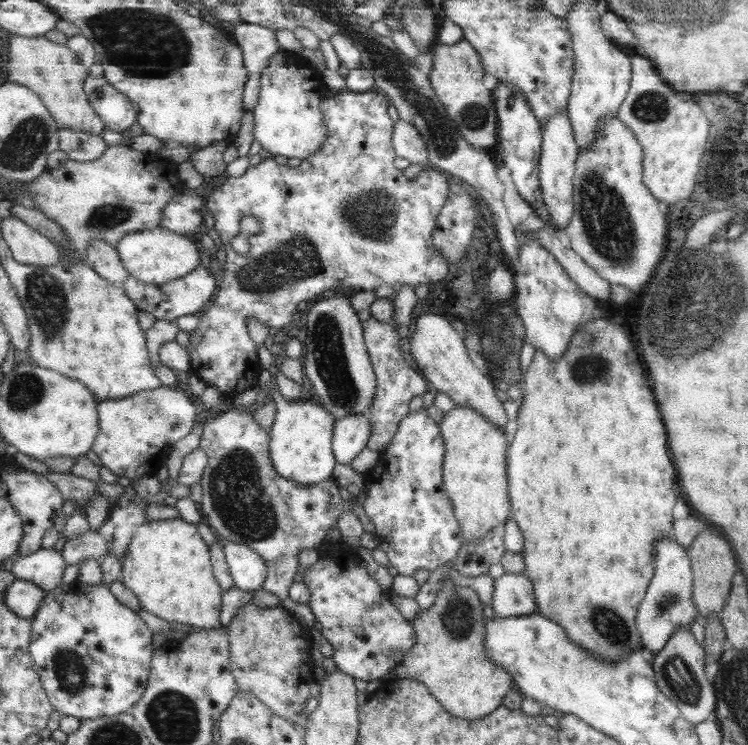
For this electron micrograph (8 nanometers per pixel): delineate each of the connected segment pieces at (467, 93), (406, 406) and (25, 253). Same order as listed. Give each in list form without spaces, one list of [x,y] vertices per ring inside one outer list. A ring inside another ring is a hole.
[[[464,39],[455,45],[445,45],[437,42],[433,47],[433,67],[430,81],[436,90],[440,101],[445,105],[447,114],[457,123],[459,134],[470,145],[477,144],[477,148],[487,148],[495,144],[496,108],[493,108],[491,94],[481,86],[483,63],[479,62],[480,55],[475,47]]]
[[[369,318],[364,323],[364,337],[370,358],[377,378],[377,391],[372,407],[366,413],[367,419],[373,422],[373,434],[368,442],[368,448],[381,451],[390,445],[397,435],[401,422],[412,411],[412,400],[417,396],[425,395],[427,382],[425,376],[413,364],[408,352],[409,338],[405,338],[396,321],[387,322]]]
[[[17,216],[3,219],[2,237],[17,262],[35,266],[55,266],[61,262],[62,249]]]

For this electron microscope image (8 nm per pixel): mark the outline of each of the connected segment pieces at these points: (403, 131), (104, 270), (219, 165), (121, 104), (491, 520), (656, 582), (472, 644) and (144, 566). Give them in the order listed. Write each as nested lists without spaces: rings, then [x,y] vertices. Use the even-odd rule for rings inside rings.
[[[399,118],[394,128],[393,144],[397,156],[413,164],[427,164],[426,168],[431,167],[427,143],[410,122]]]
[[[94,238],[90,242],[87,261],[103,278],[117,285],[122,285],[130,277],[119,251],[104,240]]]
[[[228,140],[215,141],[205,148],[197,149],[190,162],[206,179],[224,178],[228,167],[224,160],[224,152],[229,145]]]
[[[88,76],[84,82],[85,94],[106,126],[116,132],[129,131],[138,122],[133,101],[117,90],[104,76]]]
[[[455,407],[445,414],[440,423],[446,444],[444,462],[444,483],[452,499],[460,535],[463,543],[473,542],[483,537],[485,533],[499,529],[509,518],[509,502],[505,494],[505,468],[503,468],[503,452],[505,452],[506,432],[493,426],[491,422],[476,410],[467,407]]]
[[[662,538],[654,543],[653,574],[639,601],[635,613],[635,626],[641,640],[641,648],[655,656],[669,635],[677,629],[690,631],[689,622],[698,616],[698,610],[692,601],[692,574],[686,549],[671,538]]]
[[[454,585],[453,588],[442,590],[438,597],[436,598],[435,604],[431,608],[423,609],[419,615],[413,619],[413,626],[415,627],[417,638],[419,642],[413,647],[401,660],[397,669],[393,669],[392,673],[389,673],[386,678],[399,678],[399,679],[411,679],[425,683],[425,686],[428,686],[428,689],[432,691],[433,696],[437,698],[438,701],[443,703],[444,707],[453,715],[456,715],[457,718],[468,719],[473,721],[476,718],[484,717],[486,714],[492,713],[499,704],[501,704],[501,698],[505,696],[507,688],[511,686],[511,675],[507,673],[507,670],[503,670],[500,666],[497,666],[496,663],[493,663],[491,659],[488,658],[486,647],[486,634],[485,631],[485,617],[483,616],[482,609],[479,605],[480,598],[477,593],[471,589],[471,587],[461,587]]]
[[[173,518],[169,520],[156,521],[149,519],[149,522],[142,524],[138,528],[137,536],[129,544],[129,550],[127,550],[126,557],[122,562],[123,576],[122,581],[138,596],[141,601],[143,608],[148,612],[166,620],[167,622],[179,622],[181,624],[190,625],[196,629],[206,629],[208,633],[211,633],[212,629],[223,626],[221,622],[221,611],[222,611],[222,586],[217,580],[216,574],[214,573],[214,566],[212,565],[212,551],[211,547],[205,544],[205,540],[201,538],[201,534],[197,531],[197,526],[186,522],[179,518]]]

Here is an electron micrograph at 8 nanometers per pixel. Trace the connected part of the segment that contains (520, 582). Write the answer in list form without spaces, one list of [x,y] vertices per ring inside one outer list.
[[[503,573],[493,580],[490,607],[497,617],[520,617],[536,612],[533,587],[522,574]]]

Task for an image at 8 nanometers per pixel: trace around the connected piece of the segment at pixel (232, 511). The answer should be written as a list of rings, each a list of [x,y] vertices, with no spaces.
[[[229,407],[206,422],[199,446],[207,453],[209,462],[200,482],[203,495],[198,510],[204,521],[213,526],[220,537],[229,542],[250,546],[266,560],[269,572],[264,589],[275,594],[283,602],[283,606],[307,627],[313,628],[316,616],[312,608],[308,604],[295,602],[290,597],[290,588],[299,576],[299,552],[305,548],[315,549],[319,544],[326,542],[327,532],[350,507],[341,497],[340,487],[333,478],[319,484],[301,484],[281,475],[272,459],[271,439],[270,432],[261,427],[256,416],[247,410]]]

